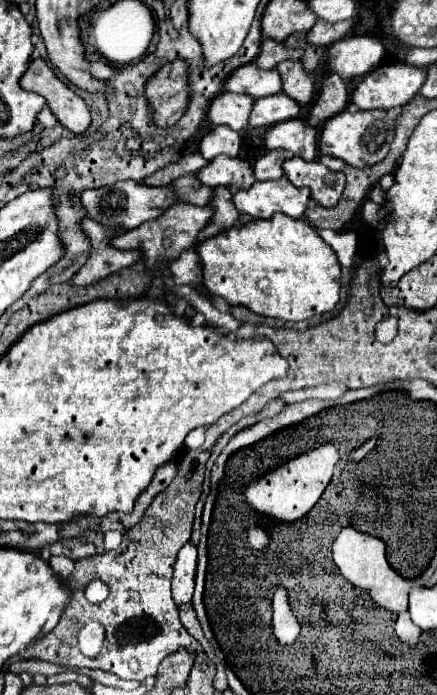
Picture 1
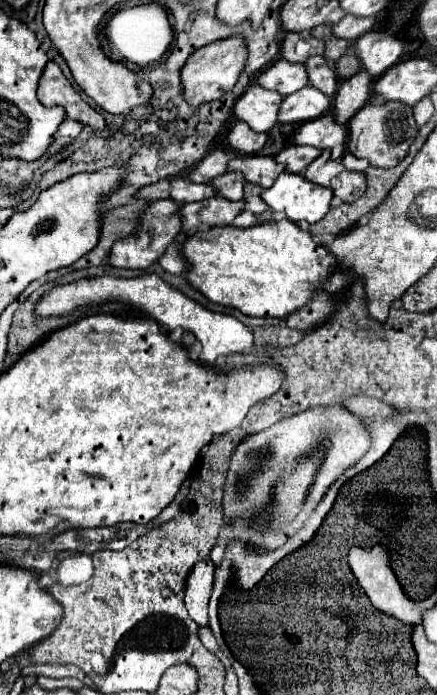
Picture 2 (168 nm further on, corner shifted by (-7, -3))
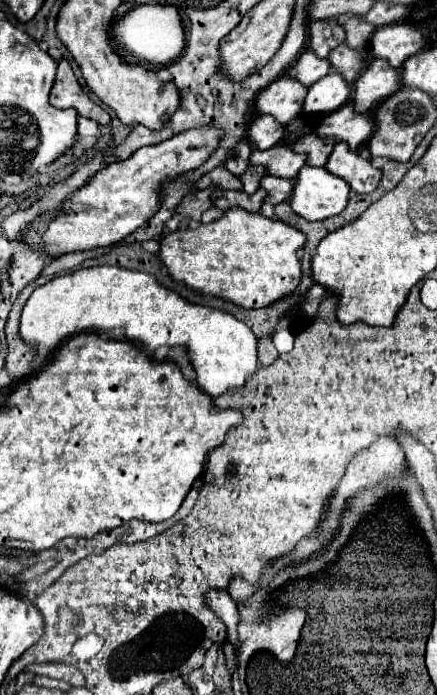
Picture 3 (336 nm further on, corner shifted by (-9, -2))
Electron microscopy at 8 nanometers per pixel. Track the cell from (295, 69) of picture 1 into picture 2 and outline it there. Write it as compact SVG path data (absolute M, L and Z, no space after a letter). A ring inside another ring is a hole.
M311 56L305 66L309 72L311 86L319 88L327 96L333 96L337 92L337 74L325 56Z

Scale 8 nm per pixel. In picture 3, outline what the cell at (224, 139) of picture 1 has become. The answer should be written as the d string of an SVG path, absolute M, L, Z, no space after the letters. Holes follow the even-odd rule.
M261 115L249 125L247 137L257 149L269 149L281 141L283 125L279 125L271 115Z

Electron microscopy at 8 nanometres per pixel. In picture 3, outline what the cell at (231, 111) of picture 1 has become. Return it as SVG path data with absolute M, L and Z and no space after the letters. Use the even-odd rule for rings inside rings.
M281 75L257 95L255 109L261 115L271 115L275 117L277 123L287 125L293 117L299 115L305 91L307 91L305 85Z

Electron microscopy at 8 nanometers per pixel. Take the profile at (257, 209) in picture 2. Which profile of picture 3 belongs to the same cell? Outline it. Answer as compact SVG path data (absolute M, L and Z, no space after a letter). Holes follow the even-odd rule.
M265 175L261 179L259 187L267 191L267 201L271 205L279 205L279 203L283 203L289 197L289 191L293 187L293 179L289 181L289 179L277 179L273 175Z

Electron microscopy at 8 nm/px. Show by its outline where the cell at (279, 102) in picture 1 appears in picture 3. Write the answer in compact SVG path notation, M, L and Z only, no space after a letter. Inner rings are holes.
M327 73L323 79L313 83L303 101L303 113L331 113L345 105L351 97L351 85L337 73Z

